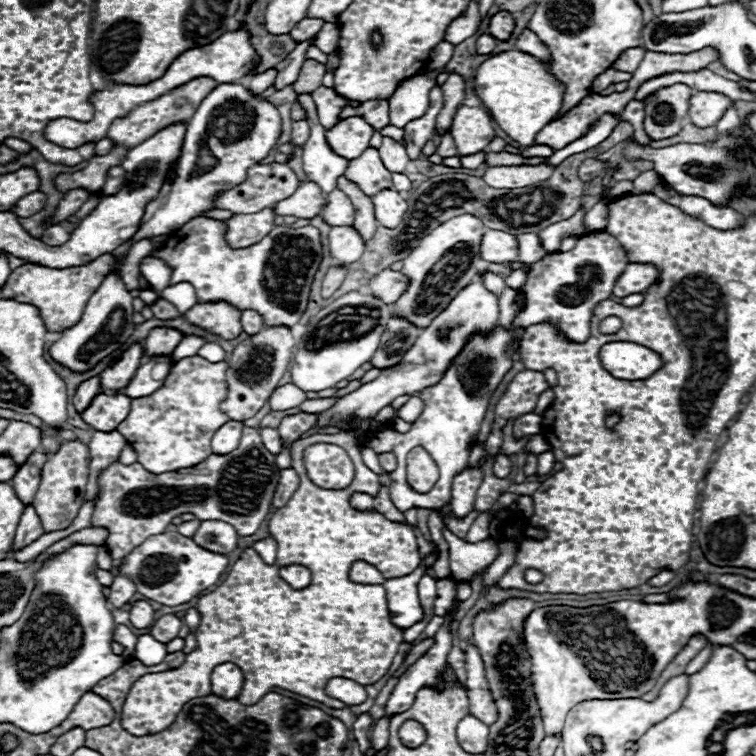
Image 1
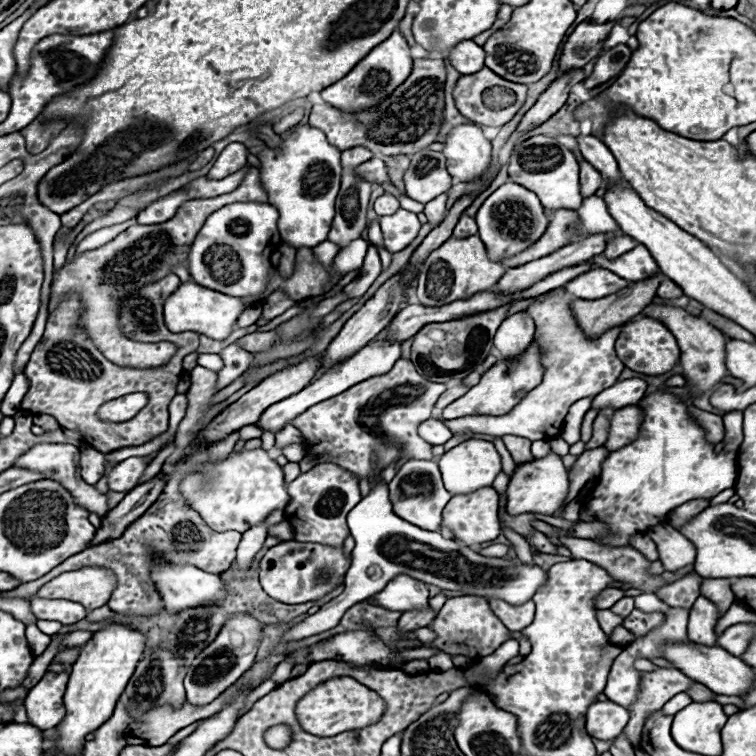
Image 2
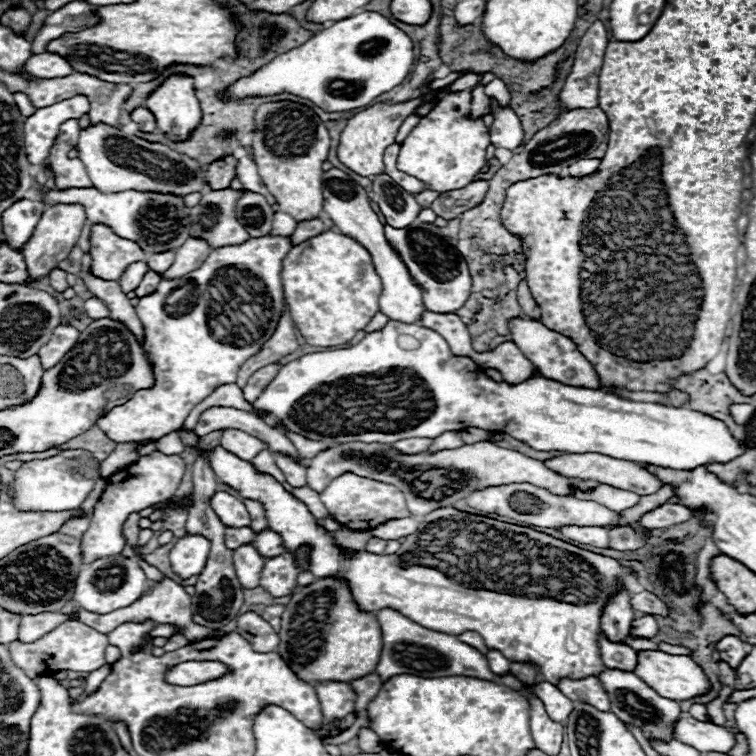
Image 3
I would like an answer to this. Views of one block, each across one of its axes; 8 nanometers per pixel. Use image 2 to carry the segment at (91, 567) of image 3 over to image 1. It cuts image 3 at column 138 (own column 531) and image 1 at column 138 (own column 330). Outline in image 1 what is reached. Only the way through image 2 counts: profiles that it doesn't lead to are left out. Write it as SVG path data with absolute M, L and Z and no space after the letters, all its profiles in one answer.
M138 600L130 608L130 622L136 628L148 628L154 622L154 608L146 600Z

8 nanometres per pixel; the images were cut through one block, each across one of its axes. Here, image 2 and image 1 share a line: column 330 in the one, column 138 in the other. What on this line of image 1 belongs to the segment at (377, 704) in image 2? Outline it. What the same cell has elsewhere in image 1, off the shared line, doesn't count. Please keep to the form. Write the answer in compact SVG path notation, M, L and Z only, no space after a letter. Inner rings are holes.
M346 432L312 434L308 438L296 440L292 446L292 468L296 468L296 472L300 476L300 486L294 492L294 496L286 502L286 506L276 510L268 522L270 534L278 542L276 564L274 566L264 564L252 548L246 548L240 554L240 558L236 560L236 564L232 566L232 570L230 570L228 578L222 582L222 586L218 586L214 592L210 592L198 600L198 604L196 604L196 610L200 612L200 626L196 632L198 648L194 652L186 654L186 660L180 668L146 674L138 682L134 682L130 692L126 694L120 720L122 720L122 728L126 728L126 732L130 732L132 736L146 736L146 734L154 734L154 732L168 728L188 700L208 696L210 694L210 674L212 674L214 666L218 666L222 662L234 662L234 664L238 664L238 668L242 668L244 684L236 700L248 706L262 700L262 696L268 694L272 690L272 686L278 686L278 688L296 692L300 696L306 696L310 700L322 702L330 708L344 708L344 702L330 698L324 692L326 682L330 678L342 676L342 678L350 678L350 680L362 684L362 682L378 682L388 672L392 658L396 656L396 652L402 644L402 630L398 630L394 624L390 624L390 610L386 604L384 586L354 584L348 580L348 570L350 570L352 562L366 560L368 564L376 566L384 578L400 578L400 576L414 572L414 568L418 568L421 563L414 530L410 524L392 522L378 512L356 512L354 508L350 508L348 498L352 492L376 494L380 488L378 474L364 466L362 458L360 458L360 450L358 450L352 434L346 434ZM321 442L342 446L348 452L348 456L352 458L354 480L348 488L326 490L326 488L318 488L308 478L308 472L306 472L304 460L302 460L302 452L308 446ZM290 564L300 564L310 570L312 582L306 588L294 590L290 584L286 584L278 576L280 568L290 566Z

